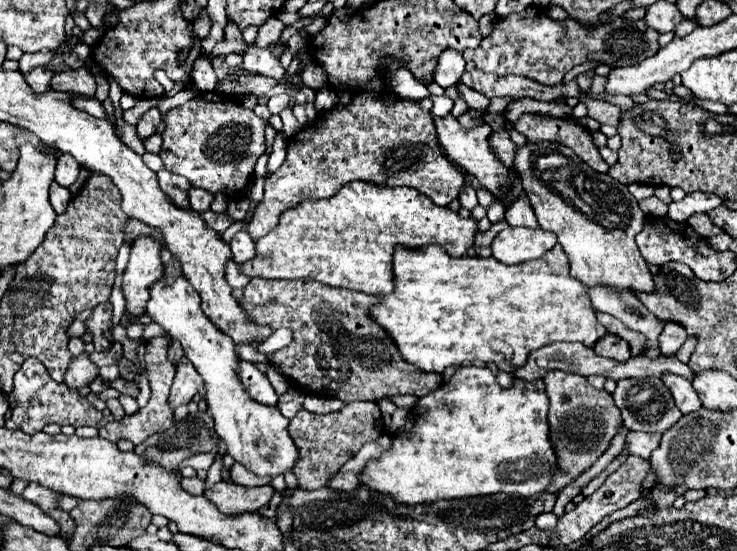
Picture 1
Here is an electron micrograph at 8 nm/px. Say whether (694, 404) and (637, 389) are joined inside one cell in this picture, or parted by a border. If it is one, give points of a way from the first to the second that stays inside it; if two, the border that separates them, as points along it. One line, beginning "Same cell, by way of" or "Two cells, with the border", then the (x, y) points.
Two cells, with the border (660, 377), (660, 380), (662, 380), (662, 382), (665, 384), (665, 387), (668, 388), (668, 390), (672, 393), (676, 406), (683, 415)

